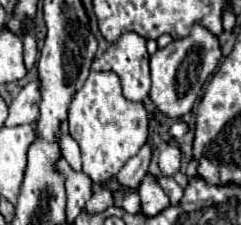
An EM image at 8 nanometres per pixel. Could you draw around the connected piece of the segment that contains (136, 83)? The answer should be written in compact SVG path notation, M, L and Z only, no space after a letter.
M122 34L102 56L94 58L90 70L112 70L122 80L122 92L128 100L142 102L150 92L146 40L140 34Z

